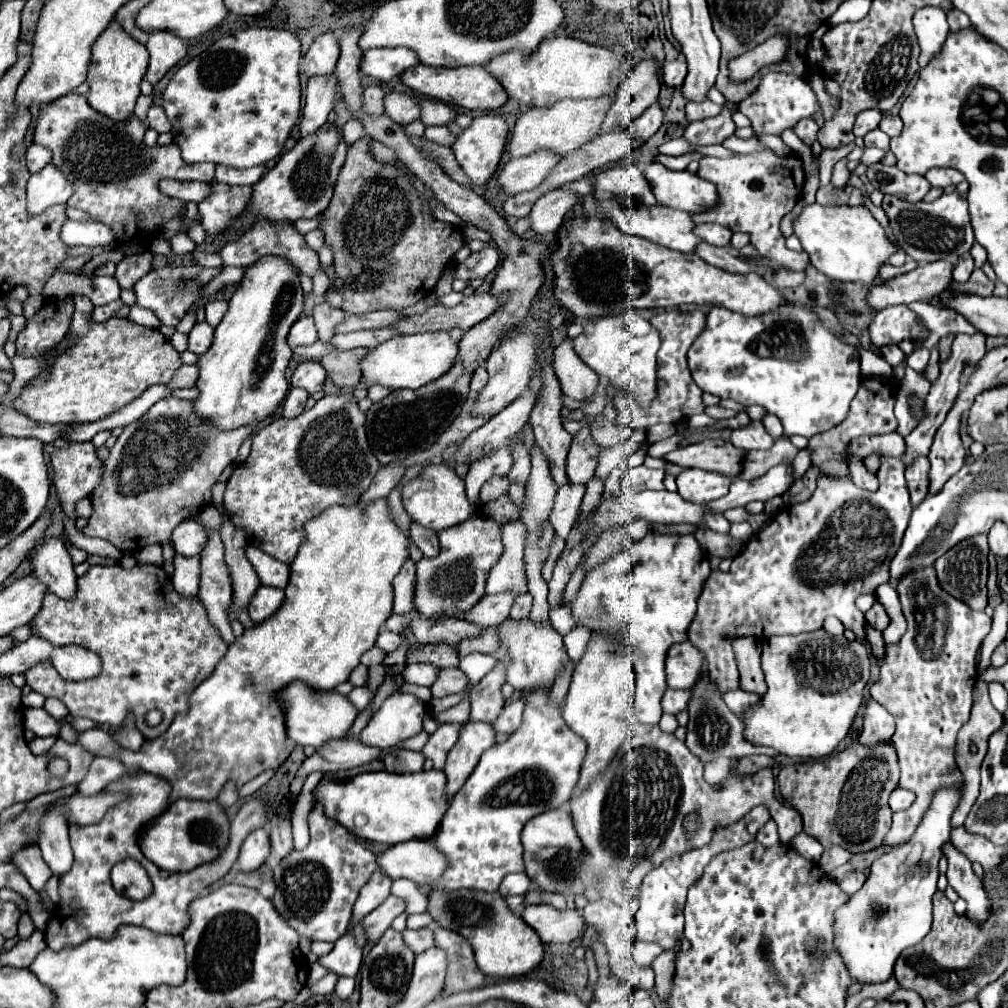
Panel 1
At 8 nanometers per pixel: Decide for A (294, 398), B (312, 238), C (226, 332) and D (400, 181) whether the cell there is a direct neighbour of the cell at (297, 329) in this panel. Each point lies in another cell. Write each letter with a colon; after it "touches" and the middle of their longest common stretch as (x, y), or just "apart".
A: apart
B: apart
C: touches (289, 330)
D: touches (315, 325)

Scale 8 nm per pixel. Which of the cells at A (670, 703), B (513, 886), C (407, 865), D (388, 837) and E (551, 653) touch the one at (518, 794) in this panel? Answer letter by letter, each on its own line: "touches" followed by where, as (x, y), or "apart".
A: apart
B: touches (505, 876)
C: touches (444, 863)
D: touches (441, 820)
E: touches (535, 689)

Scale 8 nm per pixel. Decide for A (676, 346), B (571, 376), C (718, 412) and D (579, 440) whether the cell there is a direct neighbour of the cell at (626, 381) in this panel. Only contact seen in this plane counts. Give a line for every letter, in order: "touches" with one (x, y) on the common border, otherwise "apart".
A: touches (655, 371)
B: touches (582, 360)
C: apart
D: apart

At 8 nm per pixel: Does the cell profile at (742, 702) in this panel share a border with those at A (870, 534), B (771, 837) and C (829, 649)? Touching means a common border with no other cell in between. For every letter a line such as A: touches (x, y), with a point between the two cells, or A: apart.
A: touches (732, 690)
B: apart
C: touches (751, 707)

